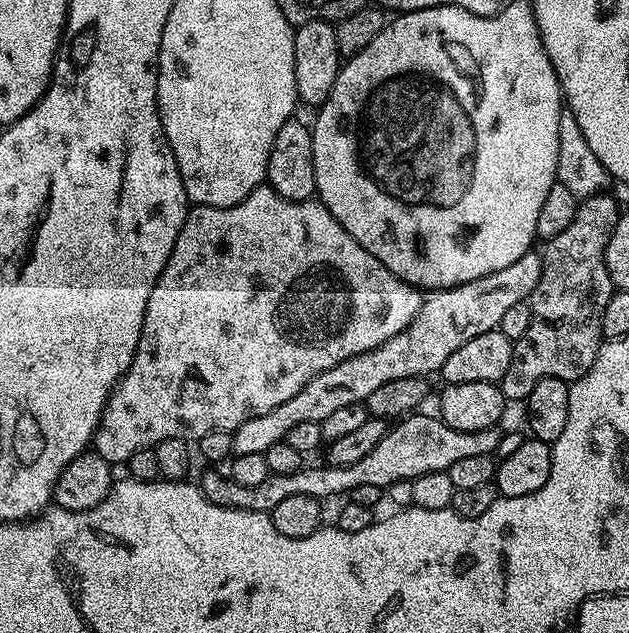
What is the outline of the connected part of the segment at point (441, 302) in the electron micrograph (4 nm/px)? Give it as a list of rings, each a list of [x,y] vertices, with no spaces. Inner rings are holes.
[[[528,251],[521,255],[521,259],[517,259],[517,263],[509,263],[509,267],[493,271],[493,275],[473,279],[464,285],[454,285],[452,289],[432,292],[424,300],[419,314],[408,329],[376,349],[350,357],[337,363],[337,367],[309,379],[309,383],[305,383],[305,387],[301,387],[293,399],[285,399],[285,403],[273,407],[273,411],[268,411],[266,415],[257,415],[241,423],[233,430],[232,450],[238,455],[262,454],[269,451],[273,443],[285,441],[297,423],[321,423],[329,419],[337,407],[366,402],[367,397],[377,391],[377,387],[393,379],[430,378],[431,373],[438,374],[445,359],[449,359],[457,347],[469,343],[469,339],[477,339],[477,335],[485,335],[485,331],[498,329],[505,311],[511,310],[516,303],[527,301],[542,274],[542,256],[538,252]]]

